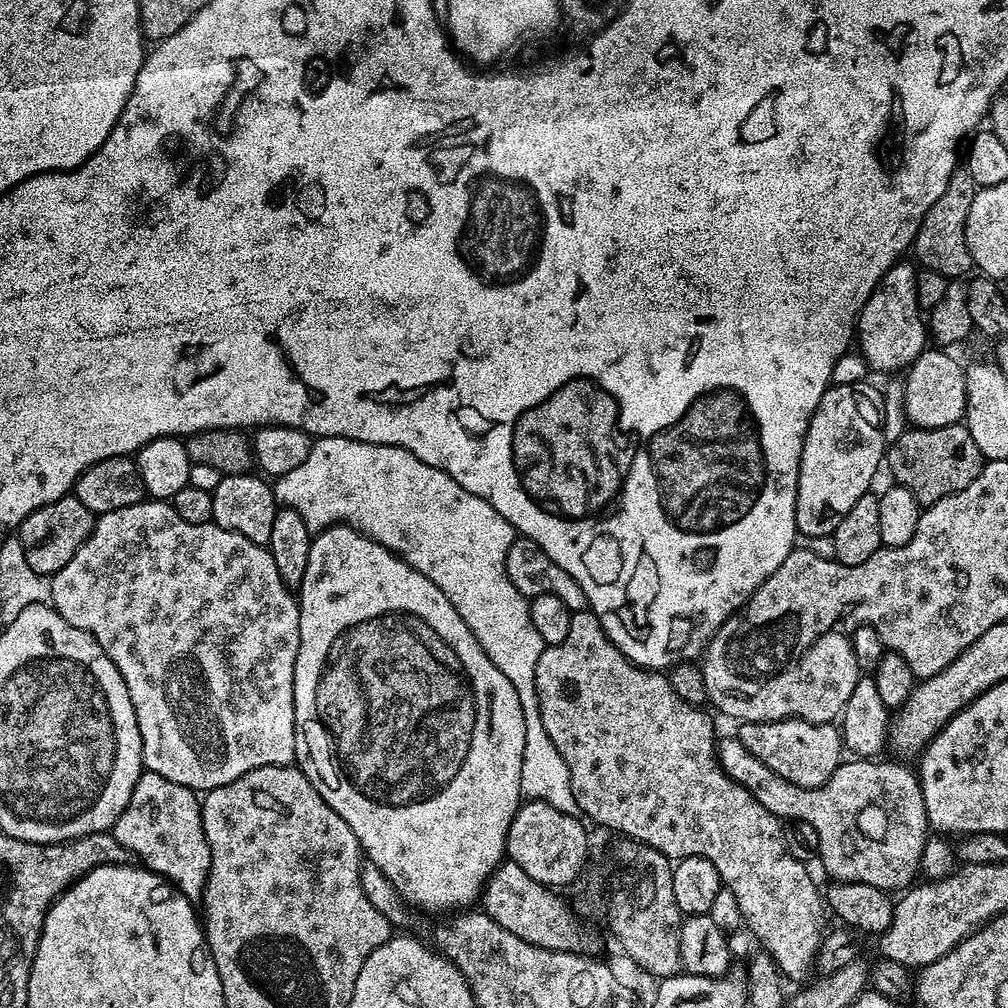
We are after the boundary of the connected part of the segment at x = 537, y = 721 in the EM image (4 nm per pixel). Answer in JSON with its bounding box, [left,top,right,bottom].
[274,436,581,817]

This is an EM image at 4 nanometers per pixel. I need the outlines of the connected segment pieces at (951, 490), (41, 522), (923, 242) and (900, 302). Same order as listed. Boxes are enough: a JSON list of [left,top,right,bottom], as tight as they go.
[[886,423,982,506],[18,494,96,576],[914,170,976,278],[855,263,930,374]]

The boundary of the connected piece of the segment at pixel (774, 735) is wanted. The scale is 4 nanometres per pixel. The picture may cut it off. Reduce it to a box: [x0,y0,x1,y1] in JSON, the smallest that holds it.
[738,720,842,788]

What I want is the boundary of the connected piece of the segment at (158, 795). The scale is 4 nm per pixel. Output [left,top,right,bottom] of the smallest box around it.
[110,770,210,902]

